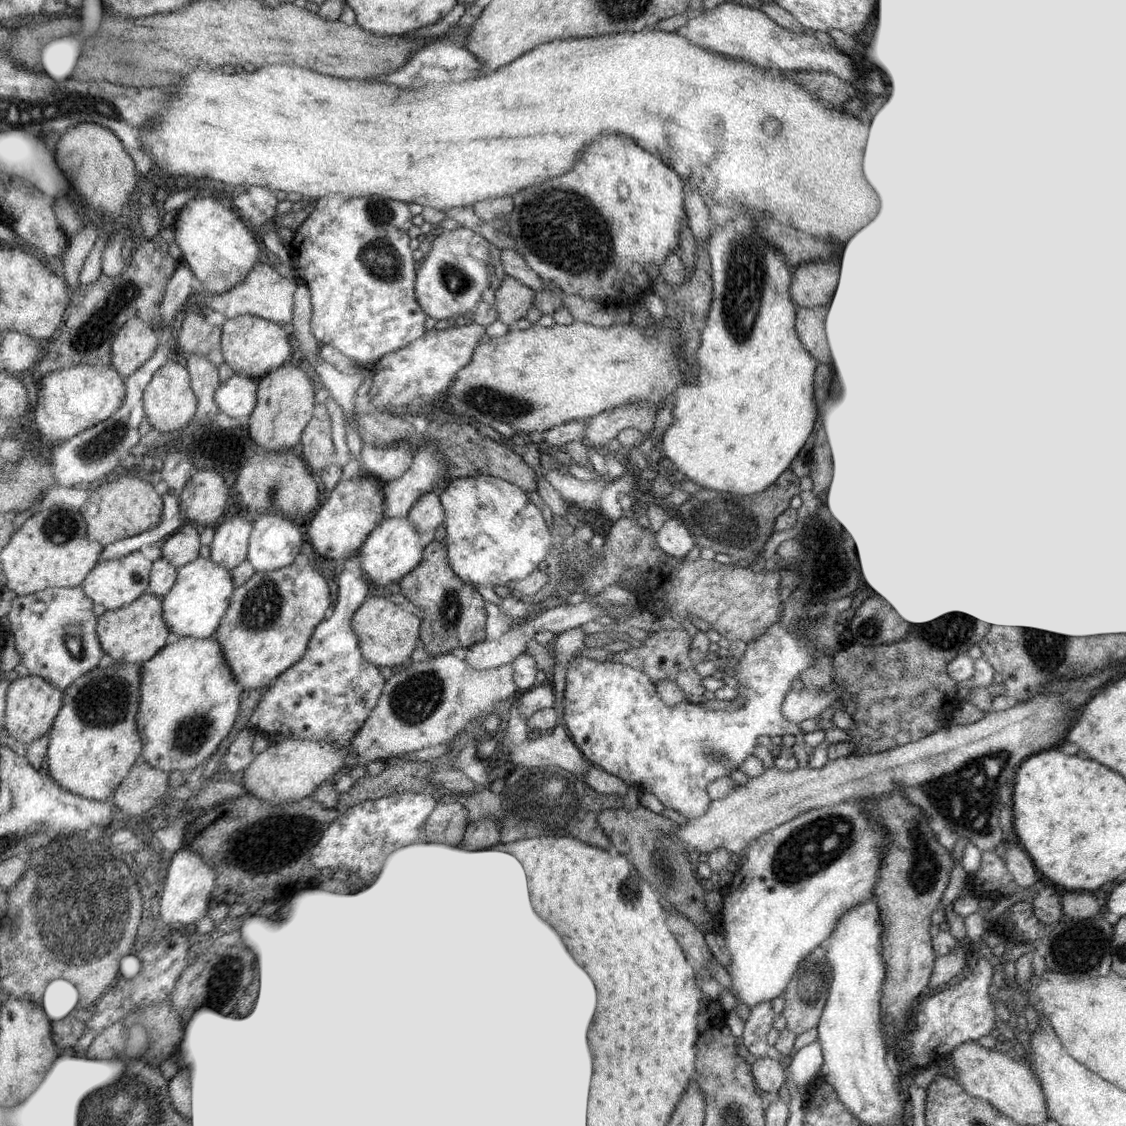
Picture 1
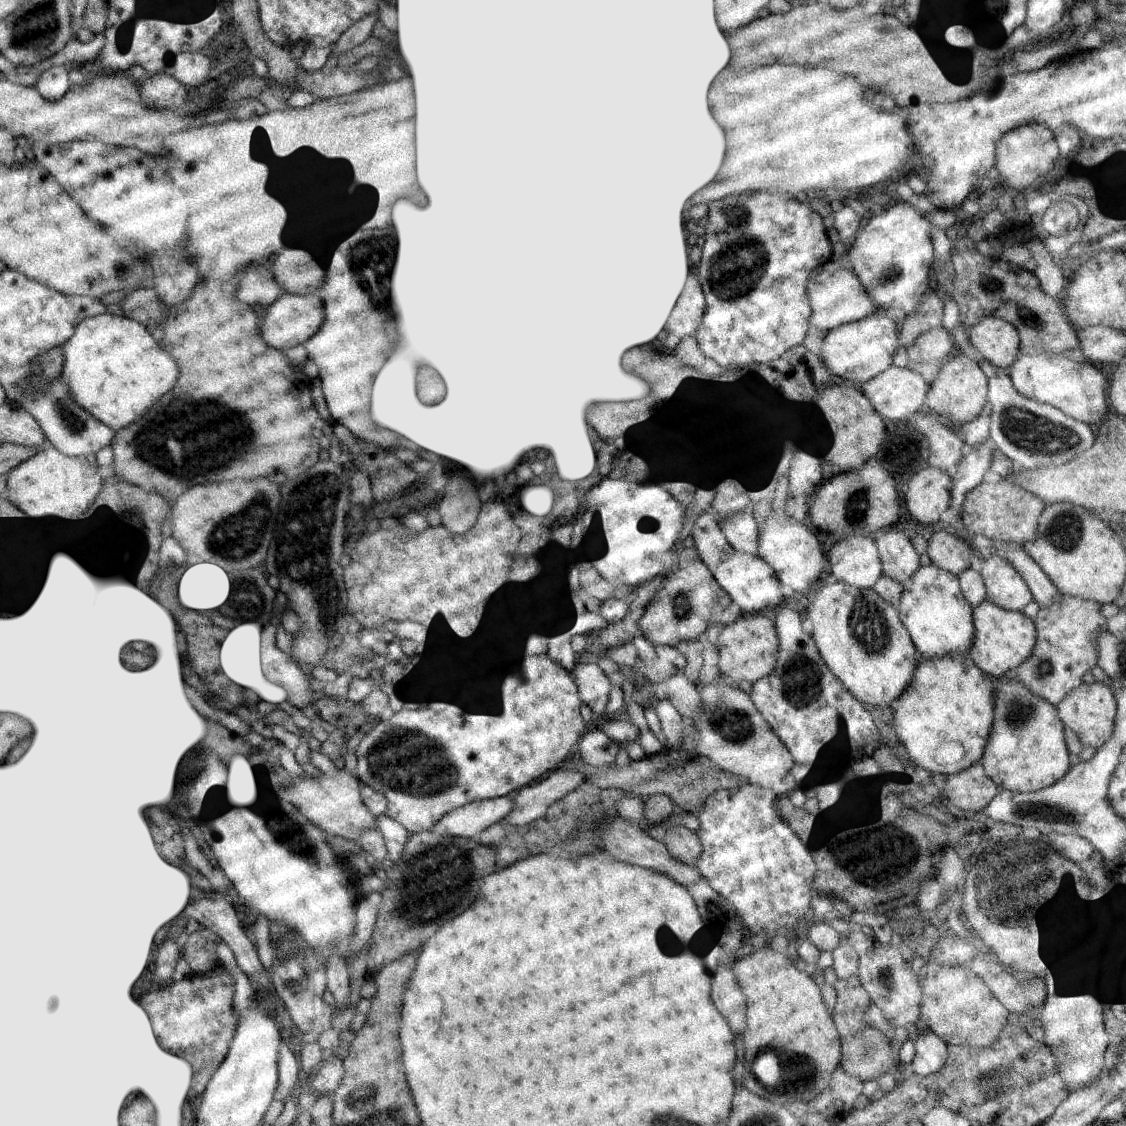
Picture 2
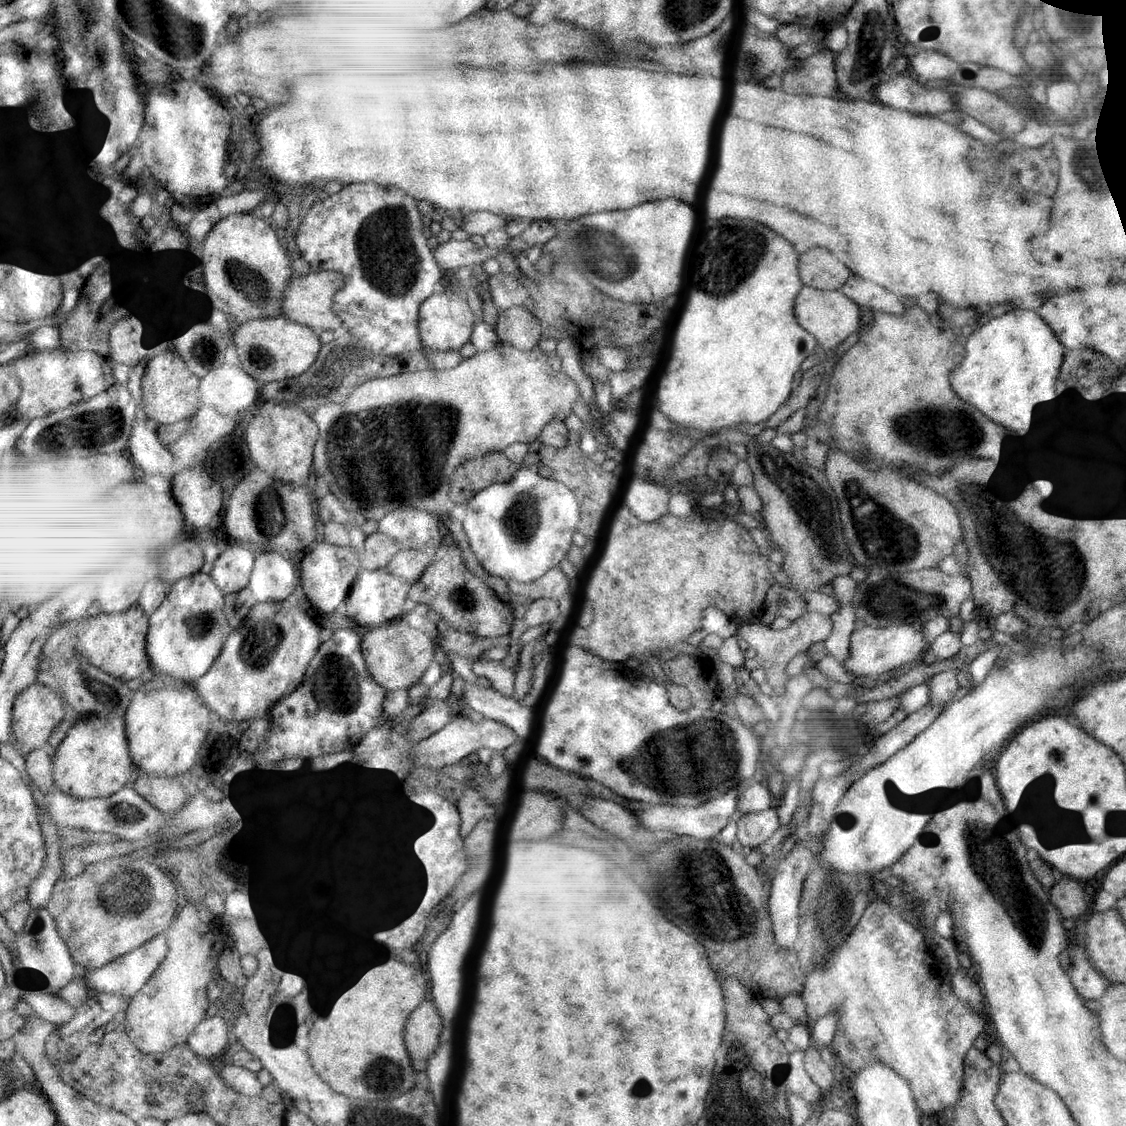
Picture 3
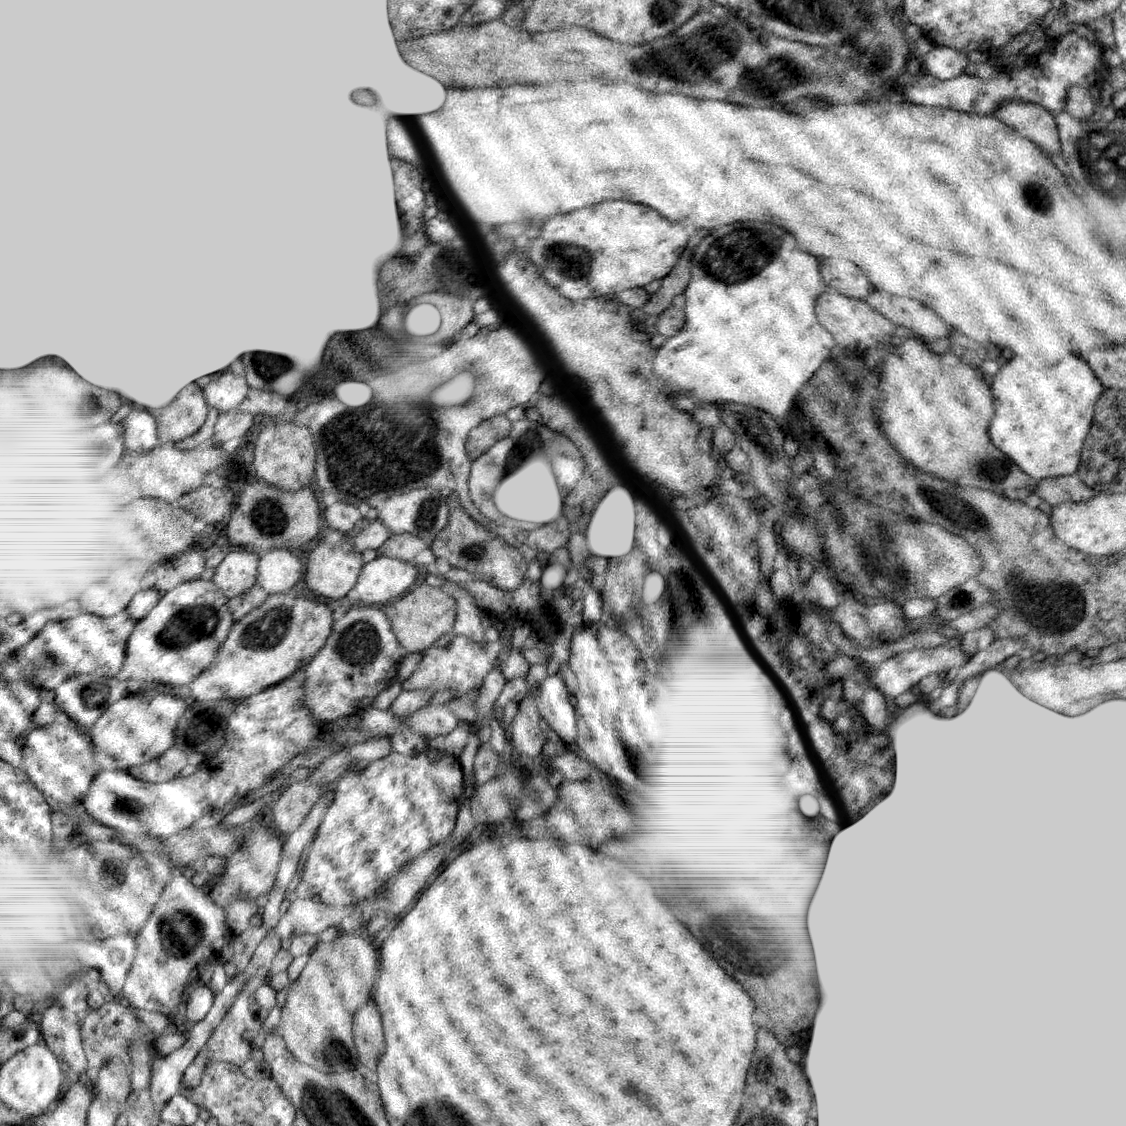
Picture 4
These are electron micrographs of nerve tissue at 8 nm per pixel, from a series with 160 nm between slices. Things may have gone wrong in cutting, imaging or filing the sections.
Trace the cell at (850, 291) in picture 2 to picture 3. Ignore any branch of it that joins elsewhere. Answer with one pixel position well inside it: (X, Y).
(309, 300)

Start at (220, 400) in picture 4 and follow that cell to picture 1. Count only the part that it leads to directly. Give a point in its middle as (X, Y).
(238, 396)

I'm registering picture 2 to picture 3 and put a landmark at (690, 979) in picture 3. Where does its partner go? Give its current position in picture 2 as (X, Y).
(426, 981)

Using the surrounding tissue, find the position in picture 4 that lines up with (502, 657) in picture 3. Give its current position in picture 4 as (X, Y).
(510, 618)

